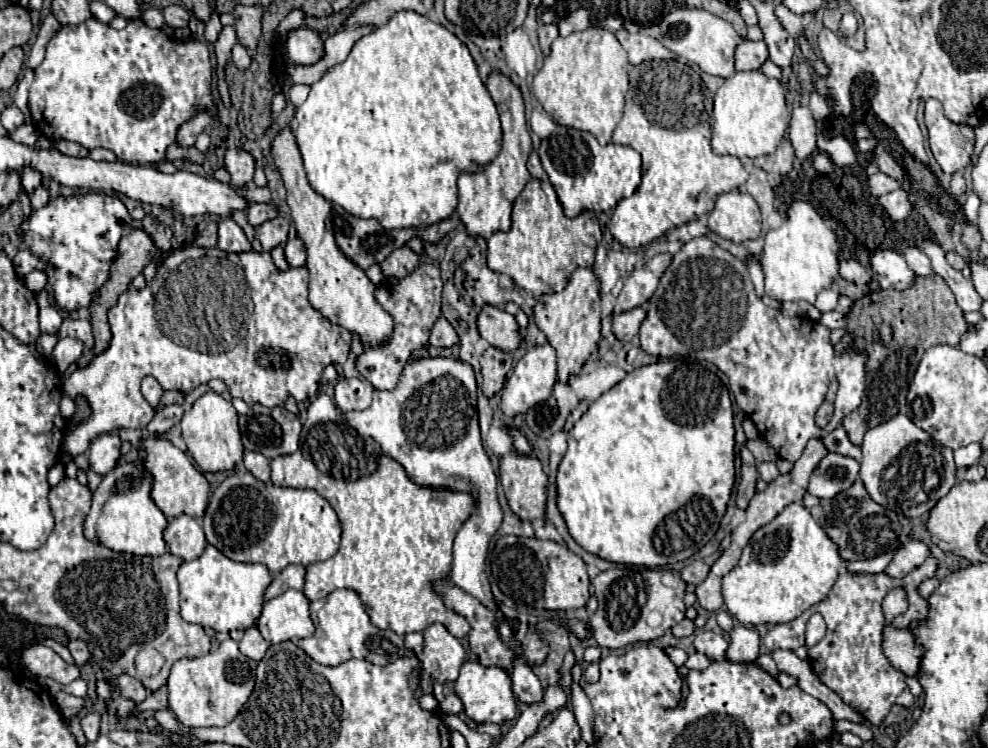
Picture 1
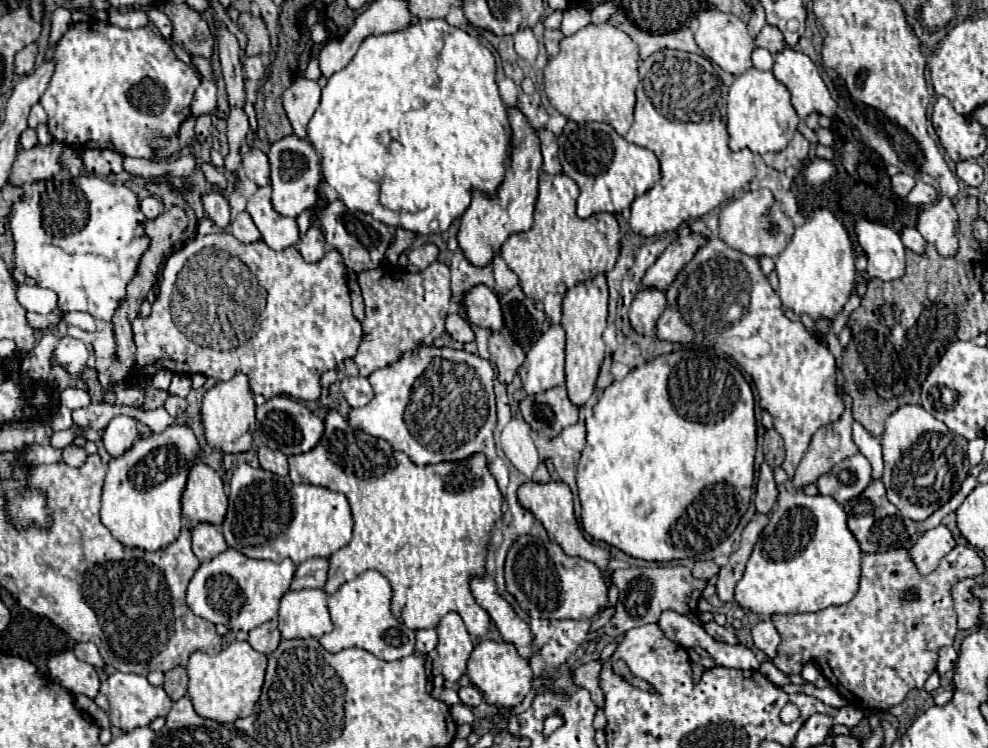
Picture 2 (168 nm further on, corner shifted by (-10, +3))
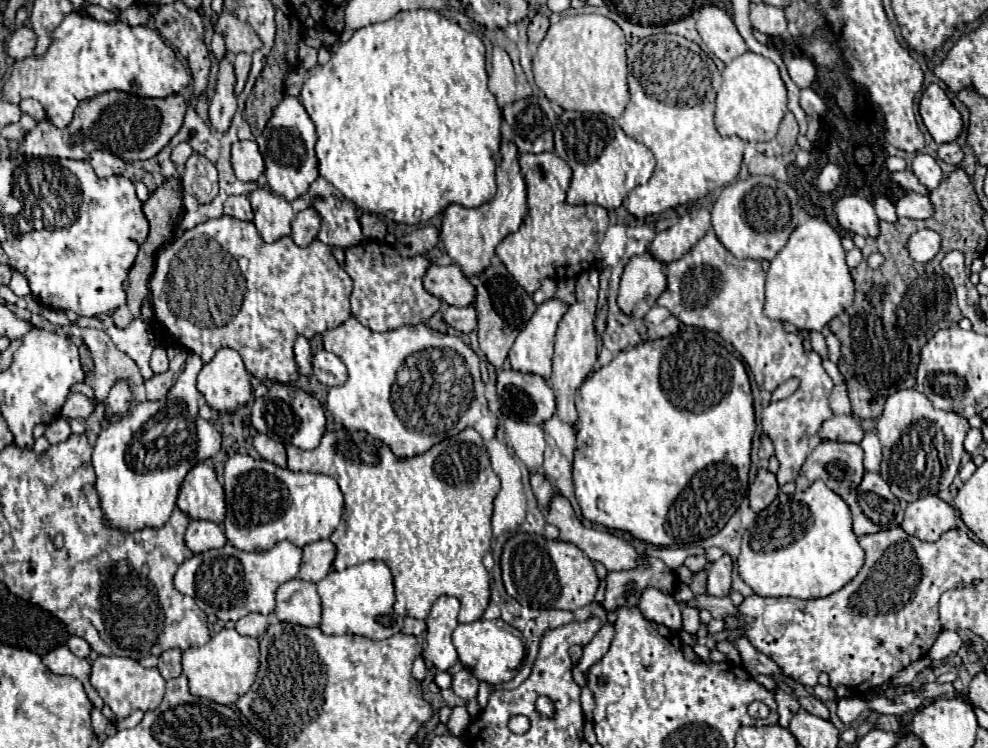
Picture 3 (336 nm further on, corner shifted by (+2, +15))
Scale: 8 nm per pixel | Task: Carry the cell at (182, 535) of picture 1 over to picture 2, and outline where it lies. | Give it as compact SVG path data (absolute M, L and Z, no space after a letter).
M198 523L192 527L192 551L204 563L226 551L222 533L212 523Z

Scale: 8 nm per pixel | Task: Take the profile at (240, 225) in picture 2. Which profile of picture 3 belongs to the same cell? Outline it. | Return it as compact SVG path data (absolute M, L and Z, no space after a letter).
M244 195L228 197L228 201L224 203L224 215L230 215L230 217L240 219L240 221L252 221L252 217L254 217L250 201Z

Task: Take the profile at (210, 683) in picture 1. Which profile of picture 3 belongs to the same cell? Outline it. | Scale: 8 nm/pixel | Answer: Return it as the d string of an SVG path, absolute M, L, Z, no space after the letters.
M222 629L206 645L186 649L182 655L182 669L190 681L192 695L208 697L220 705L232 705L242 697L256 679L260 667L258 639L244 637L236 629Z

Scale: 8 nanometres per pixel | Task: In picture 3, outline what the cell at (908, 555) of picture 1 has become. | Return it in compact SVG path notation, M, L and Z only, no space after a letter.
M936 495L908 503L902 529L920 541L938 541L942 533L956 527L954 507Z

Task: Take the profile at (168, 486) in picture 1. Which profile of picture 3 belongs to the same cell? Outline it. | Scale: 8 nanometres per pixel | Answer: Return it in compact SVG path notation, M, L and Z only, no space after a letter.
M200 463L194 469L190 469L188 477L180 487L178 507L190 519L222 523L226 517L226 501L216 471L210 469L206 463Z

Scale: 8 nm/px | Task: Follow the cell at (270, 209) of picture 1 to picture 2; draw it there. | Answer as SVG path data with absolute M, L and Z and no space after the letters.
M290 135L272 143L268 159L272 169L272 207L286 217L296 217L302 211L310 209L318 199L320 185L320 157L312 149L312 145L308 141L298 139L296 135Z

